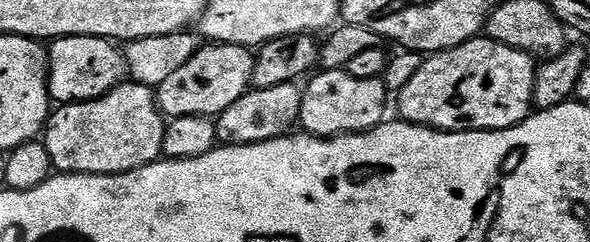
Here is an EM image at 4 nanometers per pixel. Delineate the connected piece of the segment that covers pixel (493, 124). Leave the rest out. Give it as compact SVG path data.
M477 37L457 47L437 51L425 58L422 69L398 93L399 118L420 127L435 127L438 131L501 131L518 125L533 114L534 77L537 60L525 51L510 49L487 37Z

